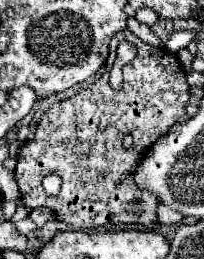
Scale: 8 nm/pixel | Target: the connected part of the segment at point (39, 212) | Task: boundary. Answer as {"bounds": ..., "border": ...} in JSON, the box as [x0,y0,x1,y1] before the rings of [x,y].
{"bounds":[29,208,55,228],"border":[[[33,208],[29,216],[35,220],[37,228],[43,228],[43,224],[45,224],[47,220],[53,220],[53,218],[55,218],[55,212],[53,212],[51,208]]]}

